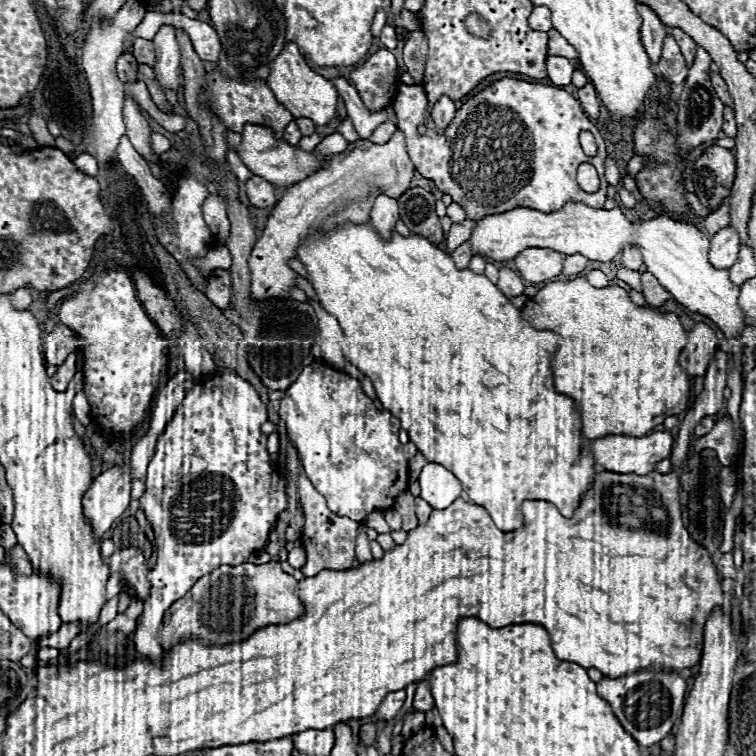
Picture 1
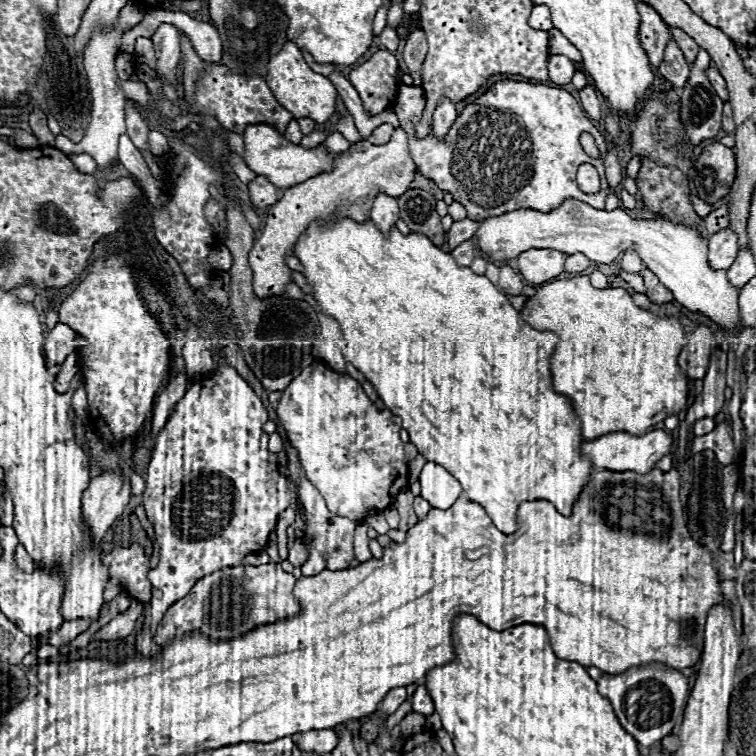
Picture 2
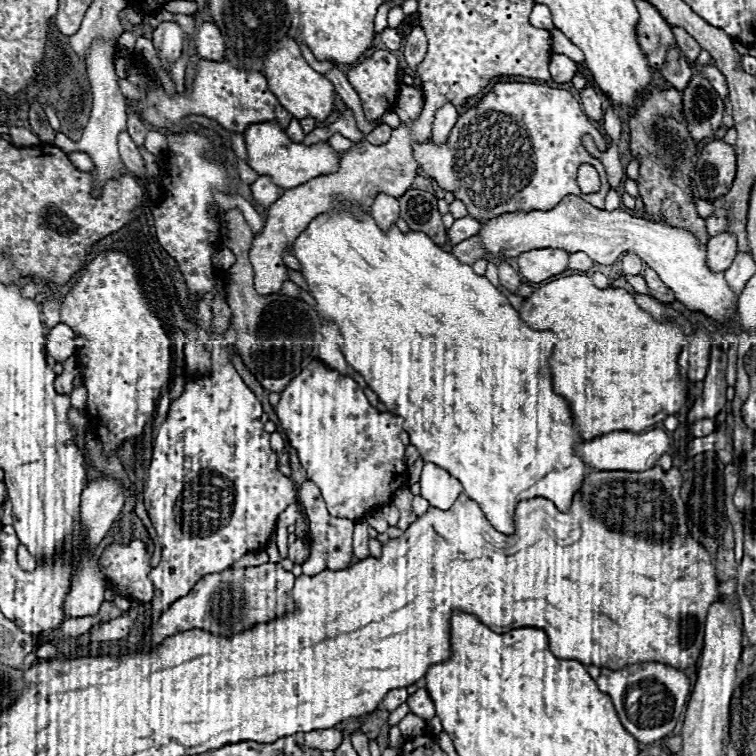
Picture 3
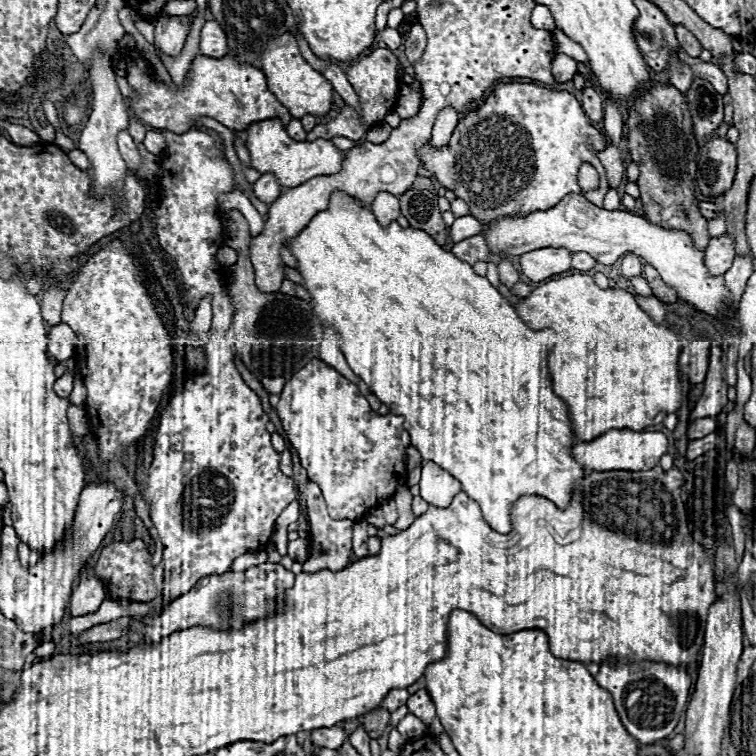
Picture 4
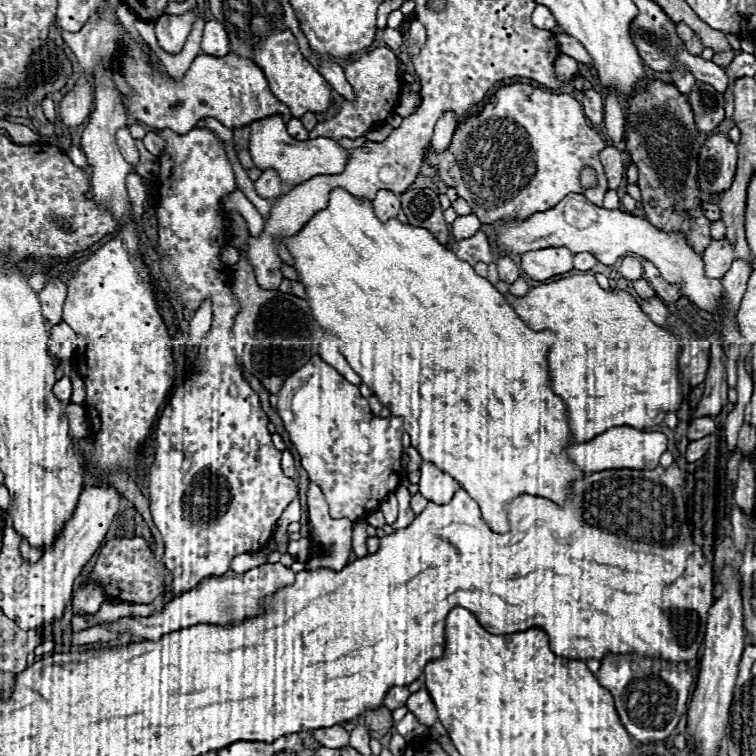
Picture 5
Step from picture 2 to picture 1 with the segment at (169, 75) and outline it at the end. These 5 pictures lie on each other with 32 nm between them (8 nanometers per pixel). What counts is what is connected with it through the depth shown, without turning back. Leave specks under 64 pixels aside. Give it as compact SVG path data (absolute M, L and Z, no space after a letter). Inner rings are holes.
M164 24L154 38L154 46L156 46L156 64L154 64L156 82L160 84L162 90L180 92L184 86L184 78L180 70L180 50L174 36L174 28Z

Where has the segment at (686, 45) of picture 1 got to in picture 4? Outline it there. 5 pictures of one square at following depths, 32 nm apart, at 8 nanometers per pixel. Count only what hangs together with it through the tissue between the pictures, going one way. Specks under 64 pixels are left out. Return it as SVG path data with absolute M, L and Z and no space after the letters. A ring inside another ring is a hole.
M676 26L674 30L676 30L676 38L678 38L678 42L680 42L680 48L682 48L688 56L698 58L700 52L702 52L700 42L698 42L698 40L696 40L684 26Z

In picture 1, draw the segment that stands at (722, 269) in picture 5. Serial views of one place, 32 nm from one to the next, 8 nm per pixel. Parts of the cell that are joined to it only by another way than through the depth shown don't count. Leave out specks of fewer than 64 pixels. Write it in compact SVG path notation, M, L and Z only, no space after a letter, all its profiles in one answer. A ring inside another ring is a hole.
M720 228L710 240L710 262L716 268L730 268L738 258L740 238L732 228Z

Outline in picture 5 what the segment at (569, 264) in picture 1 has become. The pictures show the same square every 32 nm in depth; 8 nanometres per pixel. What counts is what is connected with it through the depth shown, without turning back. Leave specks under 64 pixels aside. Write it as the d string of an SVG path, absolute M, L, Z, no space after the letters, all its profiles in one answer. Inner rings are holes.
M588 252L574 254L574 268L586 272L586 270L590 270L594 266L596 266L596 258L592 258L592 254L588 254Z

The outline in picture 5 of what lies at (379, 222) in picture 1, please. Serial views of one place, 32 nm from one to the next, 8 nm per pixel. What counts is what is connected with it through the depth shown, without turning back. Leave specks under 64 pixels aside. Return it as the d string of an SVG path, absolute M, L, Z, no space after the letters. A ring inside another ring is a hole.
M380 190L378 196L372 200L372 208L380 222L388 222L390 218L396 218L400 212L400 198L388 190Z

